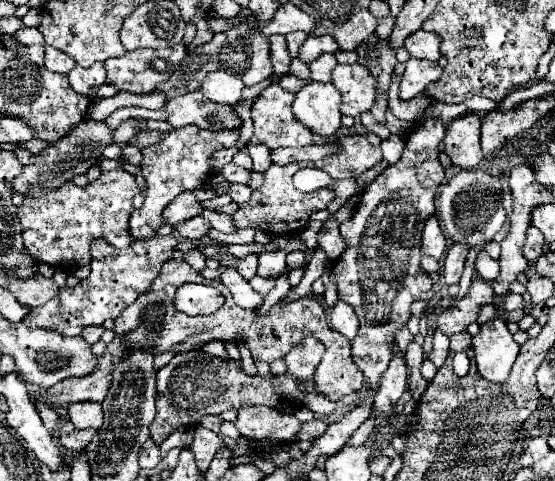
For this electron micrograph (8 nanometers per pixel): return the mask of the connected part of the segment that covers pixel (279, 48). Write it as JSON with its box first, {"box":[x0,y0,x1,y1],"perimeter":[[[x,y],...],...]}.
{"box":[270,34,292,76],"perimeter":[[[274,34],[270,38],[272,38],[270,58],[272,58],[272,64],[274,64],[274,74],[284,76],[284,74],[288,74],[290,62],[292,62],[292,56],[288,54],[288,48],[286,48],[286,38],[282,34]]]}

